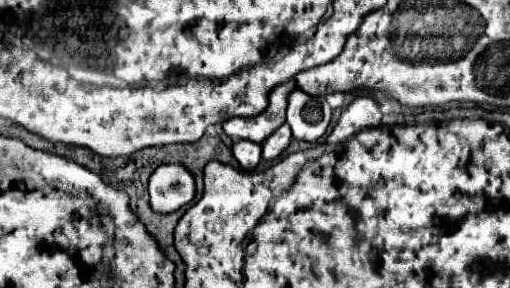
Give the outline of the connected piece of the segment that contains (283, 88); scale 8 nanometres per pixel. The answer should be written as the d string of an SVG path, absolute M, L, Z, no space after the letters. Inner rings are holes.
M285 82L271 90L271 102L255 118L229 118L223 122L223 132L231 140L251 140L261 144L271 132L275 132L285 122L285 108L287 108L287 96L297 88L297 84Z

